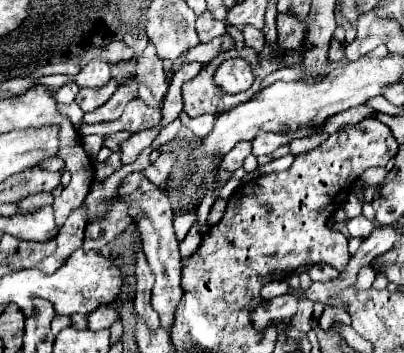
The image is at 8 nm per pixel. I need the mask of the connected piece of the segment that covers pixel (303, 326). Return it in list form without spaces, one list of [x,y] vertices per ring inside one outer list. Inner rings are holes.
[[[306,300],[300,302],[298,312],[292,316],[292,324],[294,324],[302,334],[306,334],[306,332],[312,330],[312,302],[306,302]]]

